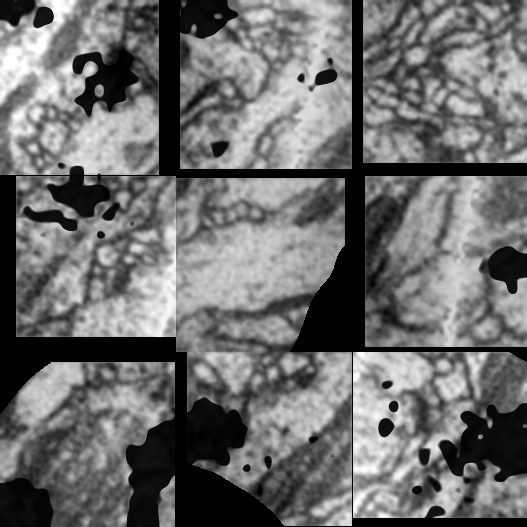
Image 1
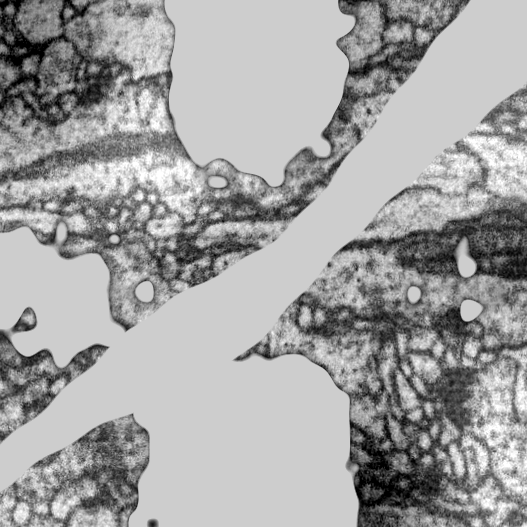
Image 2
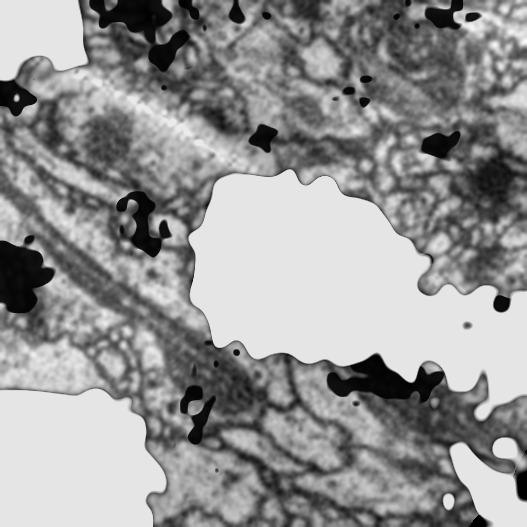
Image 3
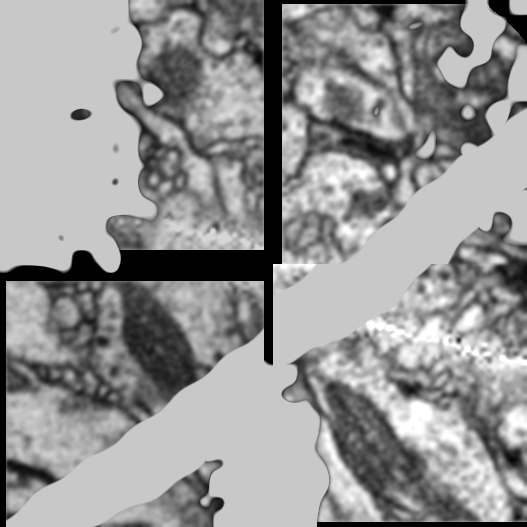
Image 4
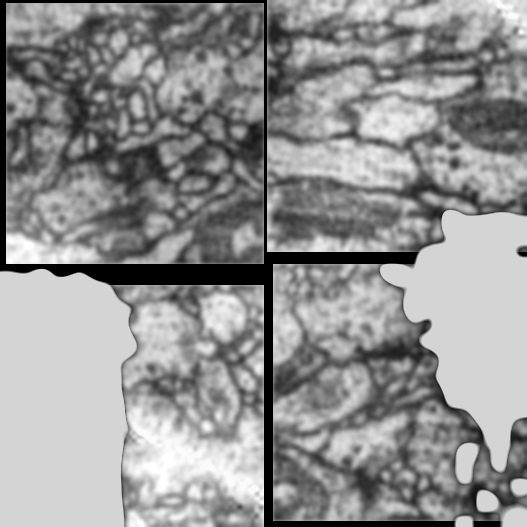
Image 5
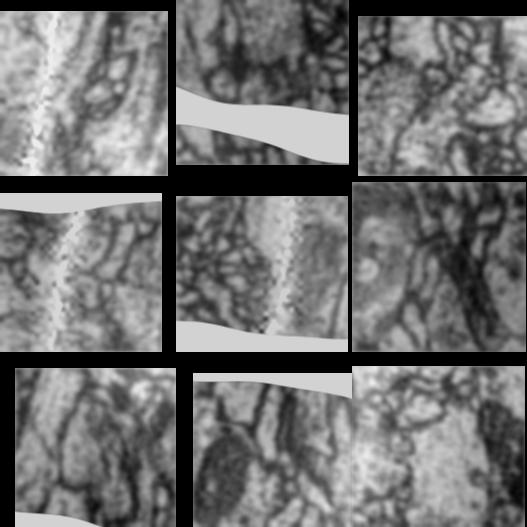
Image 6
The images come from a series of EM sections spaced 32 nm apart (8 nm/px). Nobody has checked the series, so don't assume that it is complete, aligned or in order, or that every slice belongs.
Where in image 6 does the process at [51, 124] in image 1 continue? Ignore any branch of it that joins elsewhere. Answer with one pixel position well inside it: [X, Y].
[423, 407]

